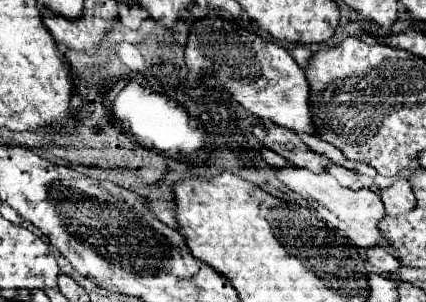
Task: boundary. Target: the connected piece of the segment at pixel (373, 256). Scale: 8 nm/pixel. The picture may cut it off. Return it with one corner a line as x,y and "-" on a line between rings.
376,246
374,250
370,248
370,250
366,250
366,258
368,258
368,262
374,266
374,268
378,268
380,272
396,272
396,268
398,266
402,266
388,250
384,250
384,248
380,248
380,246

